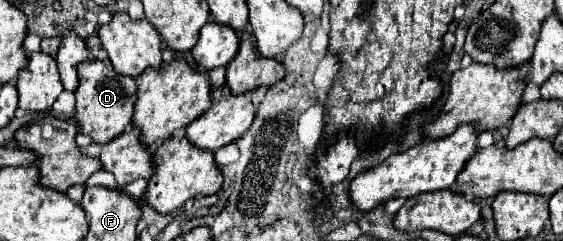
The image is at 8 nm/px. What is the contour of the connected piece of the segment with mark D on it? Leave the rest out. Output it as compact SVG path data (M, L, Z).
M86 60L78 64L80 86L76 94L76 122L82 134L88 134L94 142L110 142L120 136L132 122L132 112L136 104L136 82L132 76L122 76L114 72L110 60Z

